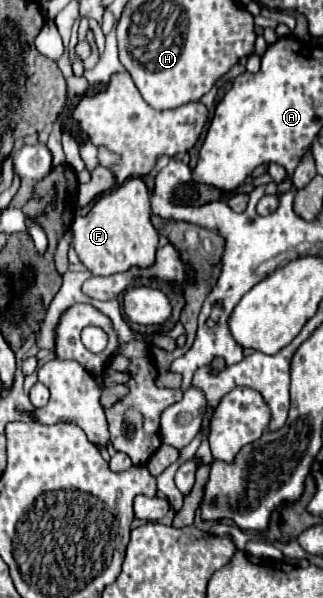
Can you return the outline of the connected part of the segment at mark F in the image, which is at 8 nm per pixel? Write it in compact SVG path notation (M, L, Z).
M130 178L104 192L86 216L76 216L72 222L74 250L80 262L96 276L126 272L132 266L150 266L158 248L158 232L152 226L151 215L149 189L142 178Z

